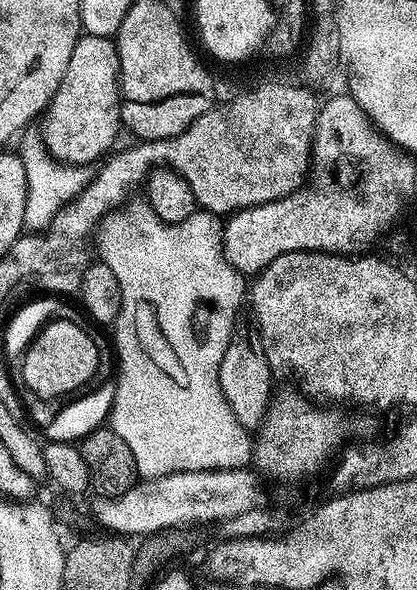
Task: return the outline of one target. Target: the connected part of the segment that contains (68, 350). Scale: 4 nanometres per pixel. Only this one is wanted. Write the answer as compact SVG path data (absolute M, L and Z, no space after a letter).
M62 320L48 324L44 334L36 334L32 354L28 354L23 367L22 381L32 386L32 390L40 390L40 400L60 400L64 398L63 394L75 395L83 391L88 386L87 382L95 376L100 366L100 350L80 325L79 321Z

